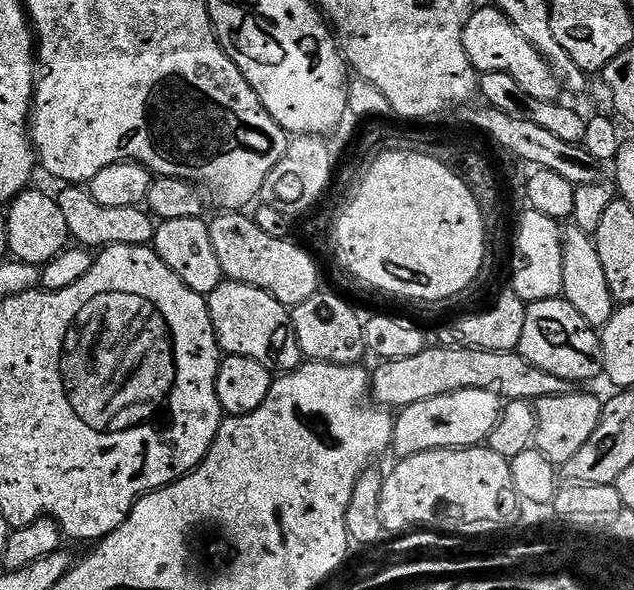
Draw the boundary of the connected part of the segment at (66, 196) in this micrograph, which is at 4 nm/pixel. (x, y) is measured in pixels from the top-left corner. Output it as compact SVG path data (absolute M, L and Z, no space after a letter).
M79 184L63 188L63 191L57 194L57 201L61 213L65 216L65 224L69 224L71 237L80 247L151 246L155 241L156 219L139 206L105 208L105 204L97 204L97 200L93 200L90 189Z

